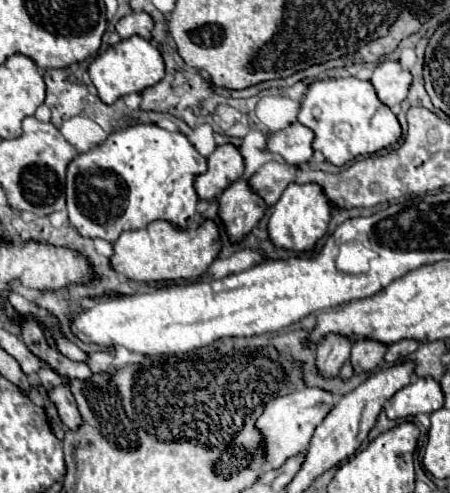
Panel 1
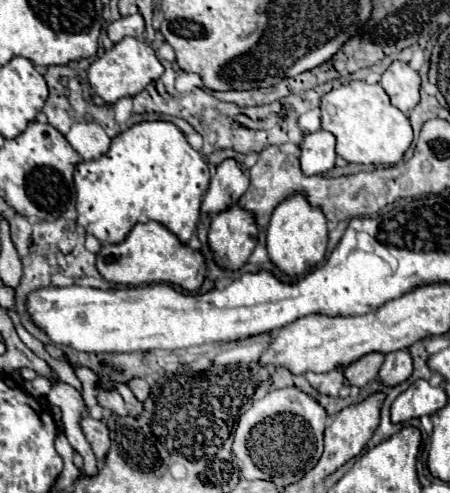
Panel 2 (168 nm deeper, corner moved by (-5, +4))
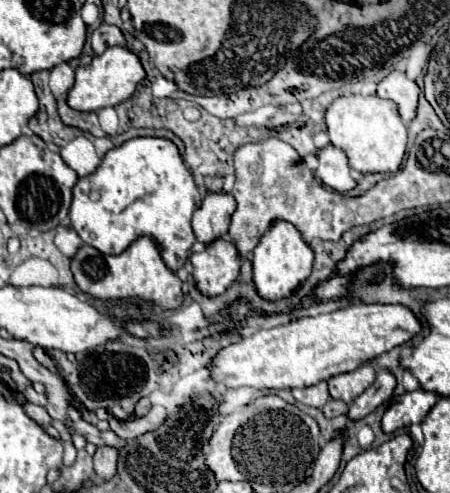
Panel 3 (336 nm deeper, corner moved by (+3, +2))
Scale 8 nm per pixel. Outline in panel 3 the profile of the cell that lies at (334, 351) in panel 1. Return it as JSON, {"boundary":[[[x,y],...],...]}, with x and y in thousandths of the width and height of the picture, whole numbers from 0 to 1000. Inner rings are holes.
{"boundary":[[[724,773],[707,777],[707,781],[693,781],[693,785],[676,785],[676,789],[649,789],[649,801],[653,801],[658,813],[667,813],[676,822],[707,826],[707,830],[716,830],[720,817],[733,809]]]}

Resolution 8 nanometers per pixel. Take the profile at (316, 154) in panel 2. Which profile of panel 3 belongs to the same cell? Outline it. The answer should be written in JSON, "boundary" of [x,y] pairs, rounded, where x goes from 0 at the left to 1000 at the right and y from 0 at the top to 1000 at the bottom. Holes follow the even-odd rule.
{"boundary":[[[729,294],[707,306],[707,331],[711,335],[702,343],[702,359],[738,383],[747,383],[751,391],[773,391],[796,375],[796,367],[778,355],[782,343],[773,318],[742,294]]]}

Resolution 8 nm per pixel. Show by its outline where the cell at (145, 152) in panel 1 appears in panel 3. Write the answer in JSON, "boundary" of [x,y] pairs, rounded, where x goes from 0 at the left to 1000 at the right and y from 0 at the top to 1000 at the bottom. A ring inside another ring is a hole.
{"boundary":[[[302,278],[258,302],[244,302],[231,314],[227,335],[204,355],[178,363],[164,375],[156,448],[191,497],[213,501],[222,513],[236,513],[236,517],[262,517],[293,489],[324,477],[351,497],[369,542],[382,550],[396,550],[422,521],[422,505],[436,489],[422,448],[427,448],[427,432],[444,420],[444,412],[449,408],[444,408],[440,379],[431,371],[431,359],[422,343],[409,335],[391,294],[356,278]]]}

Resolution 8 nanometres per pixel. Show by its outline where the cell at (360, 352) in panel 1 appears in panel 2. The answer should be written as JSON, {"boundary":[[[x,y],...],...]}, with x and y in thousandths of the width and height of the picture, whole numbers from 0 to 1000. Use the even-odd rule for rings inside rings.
{"boundary":[[[818,716],[818,724],[800,724],[800,732],[787,732],[764,748],[764,765],[778,781],[813,781],[840,761],[840,748],[853,732],[849,716]]]}

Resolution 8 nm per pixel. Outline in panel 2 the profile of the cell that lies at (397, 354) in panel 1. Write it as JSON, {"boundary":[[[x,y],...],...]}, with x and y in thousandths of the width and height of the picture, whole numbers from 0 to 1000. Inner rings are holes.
{"boundary":[[[889,708],[880,716],[862,716],[849,748],[844,769],[853,781],[884,781],[916,761],[916,720],[907,708]]]}

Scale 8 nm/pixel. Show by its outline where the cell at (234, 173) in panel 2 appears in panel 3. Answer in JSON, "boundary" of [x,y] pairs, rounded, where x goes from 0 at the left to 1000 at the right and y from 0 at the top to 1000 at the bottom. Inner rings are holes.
{"boundary":[[[462,391],[444,424],[431,432],[427,465],[436,485],[449,493],[471,493],[507,473],[511,440],[524,428],[524,408],[511,391]]]}

